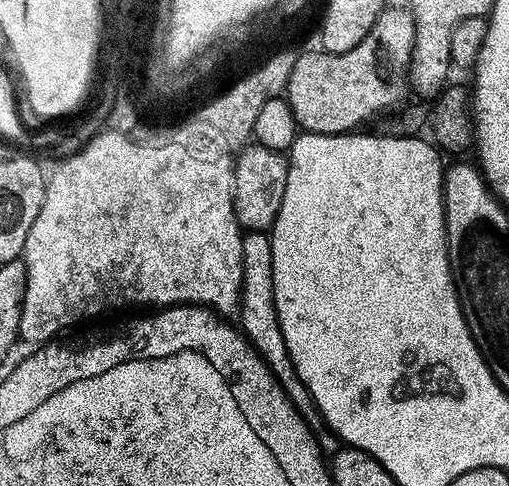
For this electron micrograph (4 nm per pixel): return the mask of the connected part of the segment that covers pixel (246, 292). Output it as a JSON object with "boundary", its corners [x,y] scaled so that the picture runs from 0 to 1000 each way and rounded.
{"boundary":[[[521,477],[483,488],[477,496],[477,551],[473,576],[473,646],[472,677],[489,704],[503,714],[515,739],[532,757],[532,765],[564,807],[572,831],[595,856],[595,864],[623,899],[623,916],[640,936],[652,938],[672,924],[674,912],[656,885],[646,883],[637,856],[627,848],[611,807],[603,807],[603,790],[587,782],[587,765],[580,765],[580,749],[572,749],[572,724],[564,724],[564,700],[556,700],[556,675],[548,667],[548,650],[540,634],[540,568],[536,566],[536,502],[530,484]]]}

